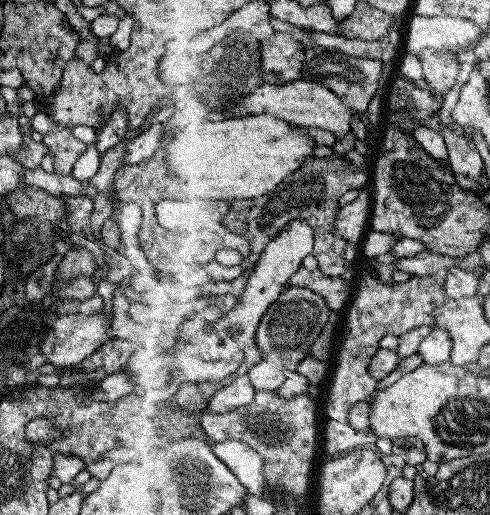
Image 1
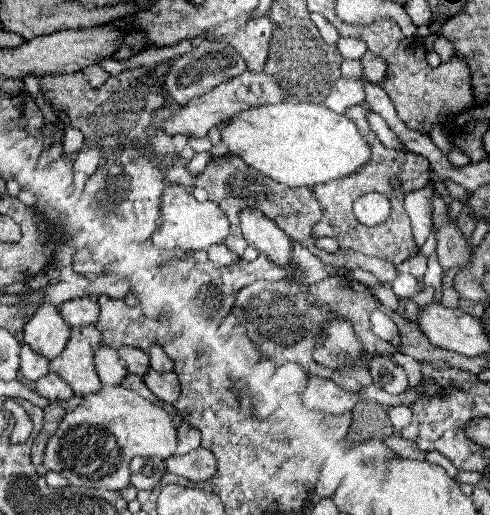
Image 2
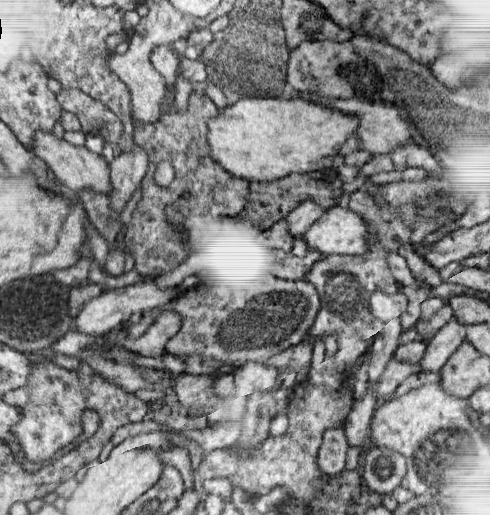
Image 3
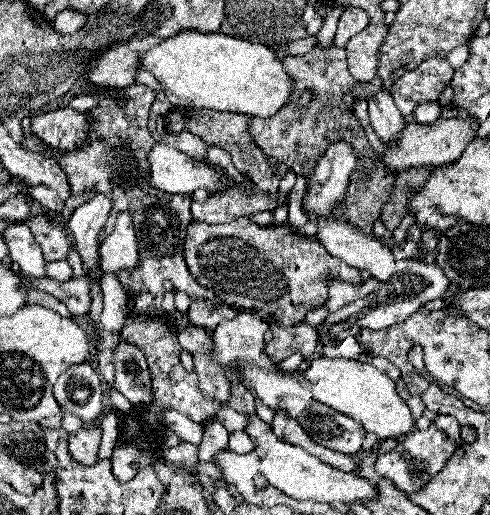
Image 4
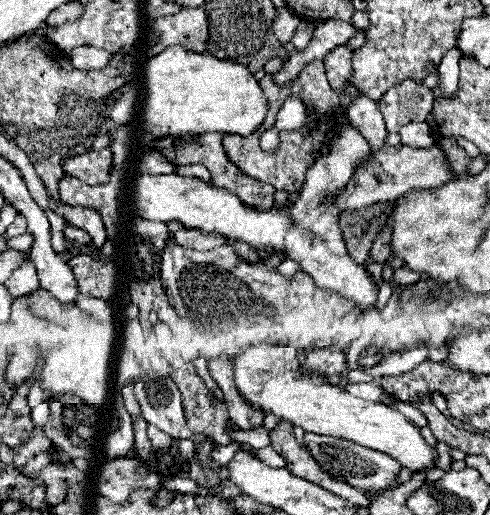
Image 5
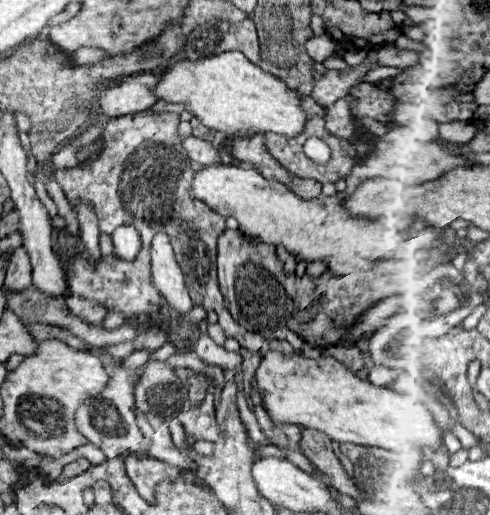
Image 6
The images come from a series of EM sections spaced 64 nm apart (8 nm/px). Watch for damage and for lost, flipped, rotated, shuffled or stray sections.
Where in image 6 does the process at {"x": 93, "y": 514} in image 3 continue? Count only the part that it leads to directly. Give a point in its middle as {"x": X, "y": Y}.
{"x": 320, "y": 395}

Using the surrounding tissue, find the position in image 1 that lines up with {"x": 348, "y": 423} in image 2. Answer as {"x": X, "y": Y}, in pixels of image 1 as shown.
{"x": 206, "y": 426}

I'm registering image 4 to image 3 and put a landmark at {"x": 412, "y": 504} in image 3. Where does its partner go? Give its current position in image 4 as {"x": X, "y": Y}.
{"x": 48, "y": 427}

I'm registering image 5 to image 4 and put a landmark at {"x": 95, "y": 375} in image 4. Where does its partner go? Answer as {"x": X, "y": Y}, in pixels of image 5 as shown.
{"x": 124, "y": 405}

